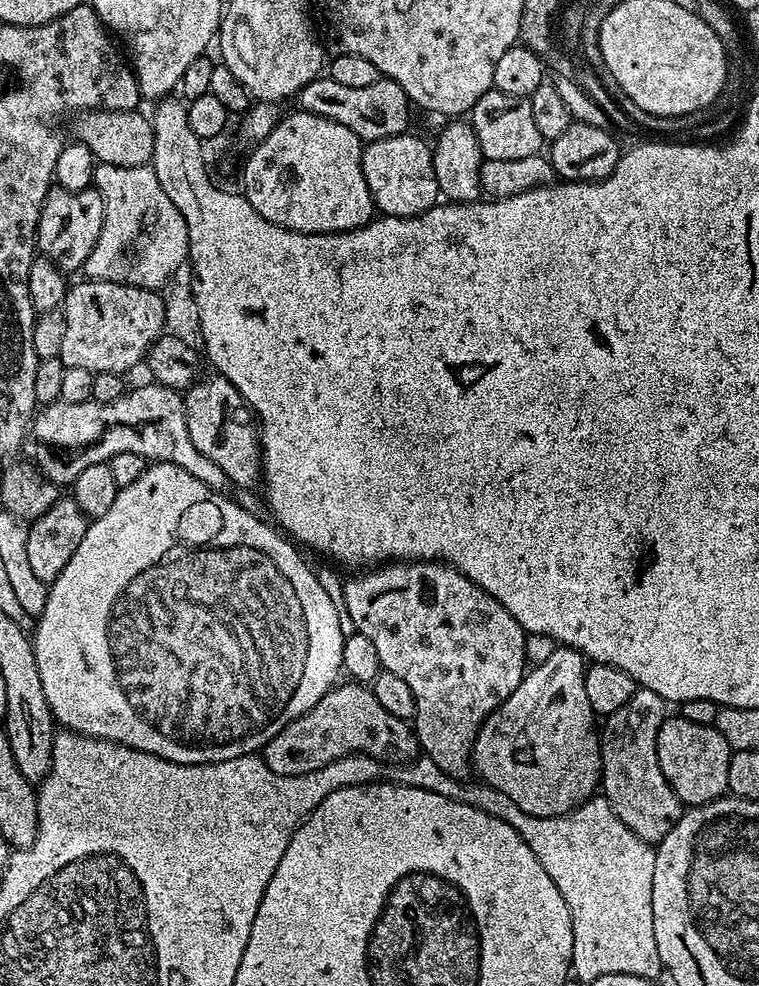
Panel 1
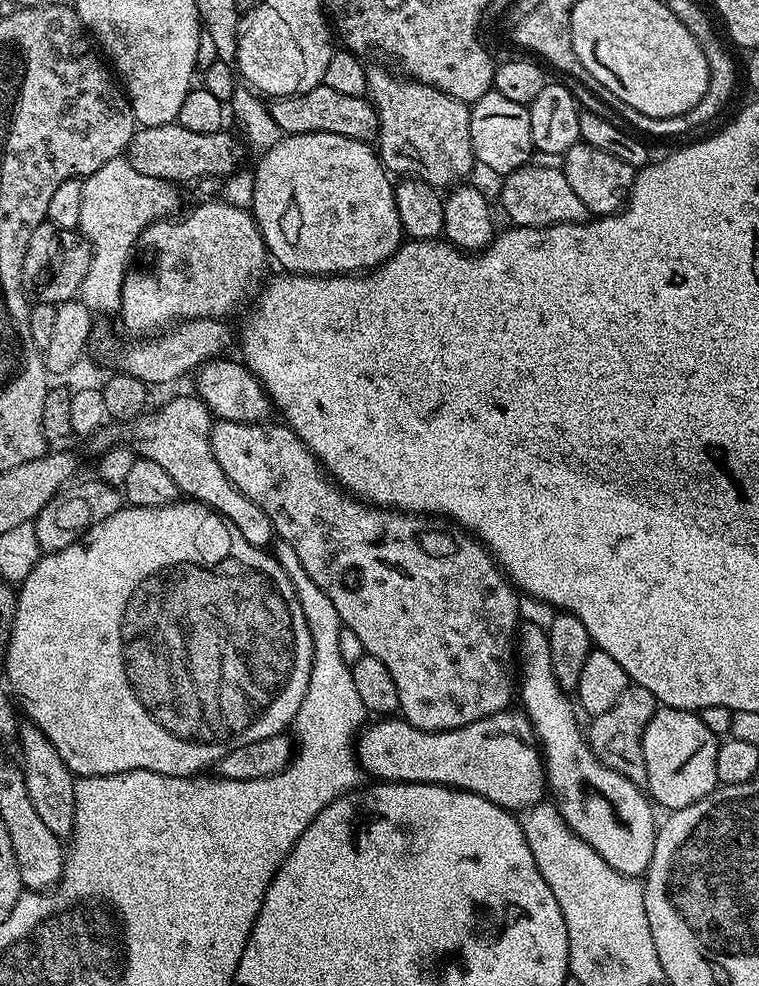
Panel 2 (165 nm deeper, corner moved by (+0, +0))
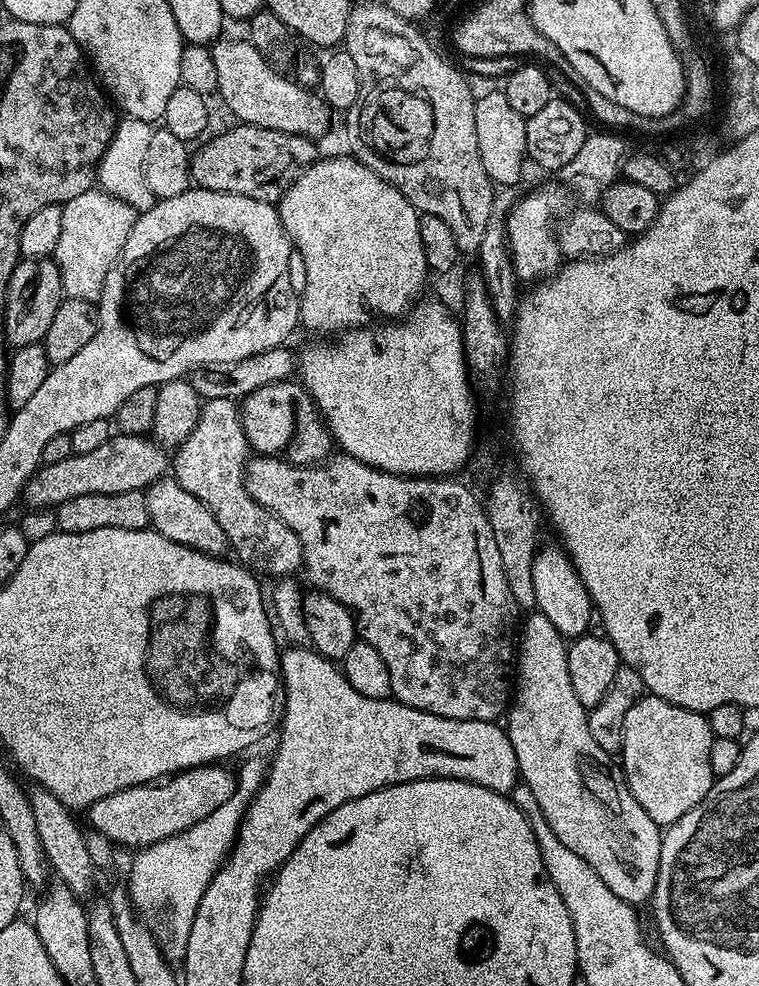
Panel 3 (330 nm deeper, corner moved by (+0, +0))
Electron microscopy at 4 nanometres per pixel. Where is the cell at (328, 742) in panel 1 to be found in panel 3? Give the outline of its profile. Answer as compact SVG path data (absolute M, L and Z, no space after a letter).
M223 763L203 764L177 772L163 782L140 784L137 788L118 790L86 810L90 828L105 835L116 846L125 844L131 850L148 848L162 842L182 830L190 830L202 818L214 814L222 802L226 802L236 789L237 773Z

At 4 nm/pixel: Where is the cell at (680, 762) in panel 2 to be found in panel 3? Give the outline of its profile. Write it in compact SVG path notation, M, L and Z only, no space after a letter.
M645 694L634 706L630 706L626 714L622 750L618 754L618 760L623 767L630 793L638 798L638 806L642 806L642 810L646 810L646 814L650 814L656 824L667 826L678 822L682 814L694 810L694 806L698 806L698 802L706 798L714 783L710 770L710 746L713 739L705 713L674 706L651 694Z

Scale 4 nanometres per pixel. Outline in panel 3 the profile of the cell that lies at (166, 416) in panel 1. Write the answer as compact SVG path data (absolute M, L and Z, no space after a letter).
M214 398L201 407L198 426L194 426L194 434L190 434L190 438L186 438L186 442L182 442L180 447L175 449L170 460L170 468L182 490L190 490L190 494L194 494L194 498L198 498L202 506L206 506L210 514L214 514L218 526L222 526L222 534L226 534L229 549L233 553L236 551L235 559L242 562L243 567L260 578L291 577L296 574L292 572L301 571L304 562L302 542L298 542L298 534L294 534L290 526L283 524L270 510L266 510L258 502L254 502L254 498L250 498L244 485L244 465L249 459L248 439L240 421L237 401Z

